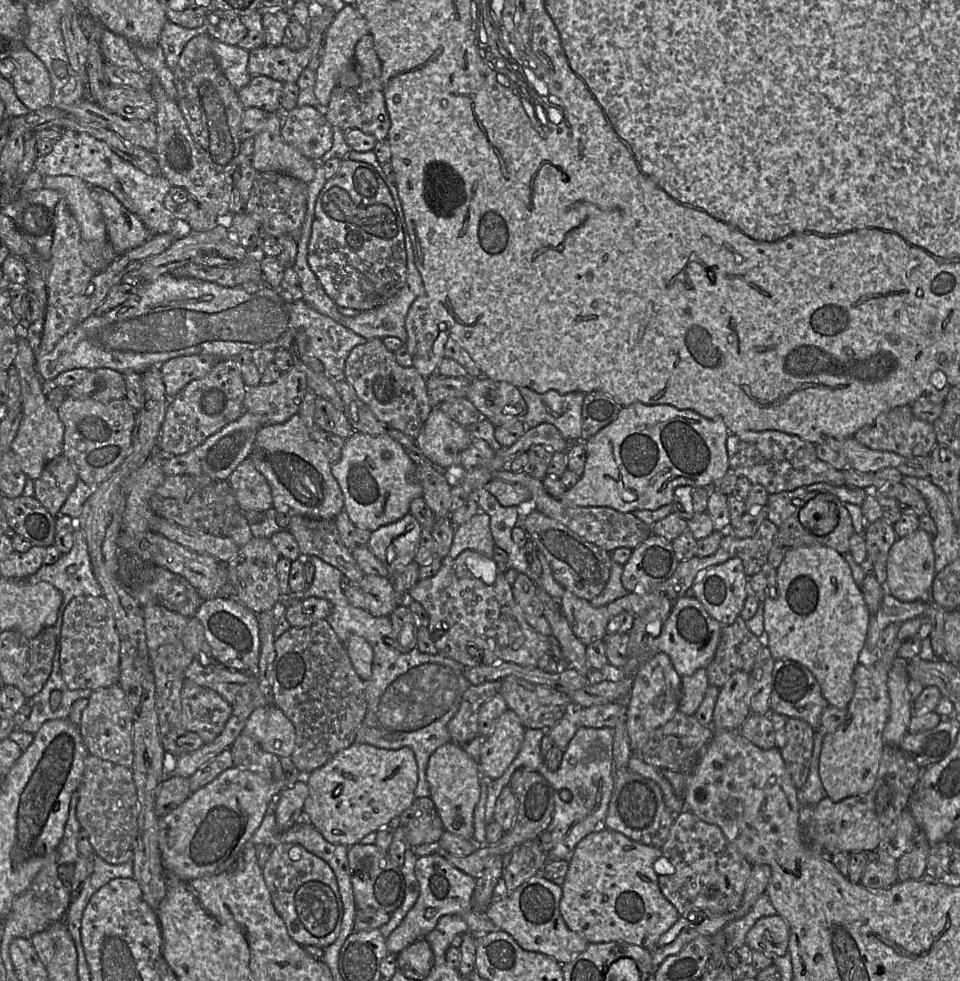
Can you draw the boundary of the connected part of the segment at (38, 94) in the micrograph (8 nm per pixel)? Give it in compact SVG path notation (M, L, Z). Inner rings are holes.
M25 44L15 48L9 57L15 62L12 84L20 101L30 111L50 106L52 84L45 64Z

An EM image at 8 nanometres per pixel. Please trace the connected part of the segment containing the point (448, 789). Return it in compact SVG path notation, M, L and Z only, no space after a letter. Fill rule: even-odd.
M451 741L437 748L429 758L426 778L430 798L442 820L445 830L466 840L473 838L473 813L480 797L479 764L463 747Z

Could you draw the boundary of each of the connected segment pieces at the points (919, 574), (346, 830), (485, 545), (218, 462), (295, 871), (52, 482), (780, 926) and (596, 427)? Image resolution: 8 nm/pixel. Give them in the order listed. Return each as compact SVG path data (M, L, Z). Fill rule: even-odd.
M922 529L897 538L887 560L886 591L902 602L916 602L930 595L935 577L935 553L932 539Z
M353 743L304 778L309 787L303 808L305 819L328 842L350 847L411 806L416 799L418 767L409 747L391 750Z
M482 511L468 522L460 526L454 525L453 542L448 557L455 559L464 550L473 550L492 559L495 546L490 516Z
M244 412L239 418L225 425L192 450L178 455L166 456L162 469L168 475L208 475L214 481L227 480L236 467L249 458L258 430L262 427L257 417Z
M278 844L272 847L263 877L272 904L293 941L302 947L324 949L337 939L343 919L343 903L336 876L325 861L299 844Z
M61 454L49 461L40 477L34 481L34 497L52 516L59 516L62 505L78 480L76 470L68 458Z
M778 914L762 917L755 922L746 935L746 945L752 951L771 958L788 953L789 927Z
M601 390L587 393L582 405L581 441L587 441L616 420L622 408L608 393Z

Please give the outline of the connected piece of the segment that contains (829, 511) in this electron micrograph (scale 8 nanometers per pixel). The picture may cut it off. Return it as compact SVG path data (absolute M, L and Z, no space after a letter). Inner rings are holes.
M830 493L817 495L814 499L808 501L800 510L800 523L804 528L816 536L825 536L831 533L837 526L839 519L837 506L834 504L837 501L837 497Z

